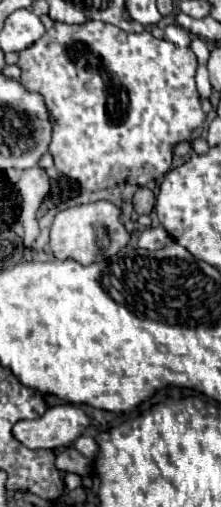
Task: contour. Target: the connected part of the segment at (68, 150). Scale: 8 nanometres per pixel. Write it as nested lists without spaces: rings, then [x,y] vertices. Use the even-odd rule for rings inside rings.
[[[87,21],[83,25],[67,25],[67,23],[55,23],[49,31],[45,31],[45,35],[35,41],[31,47],[23,49],[19,53],[19,61],[17,61],[19,69],[21,69],[21,83],[23,87],[27,87],[27,91],[31,93],[39,93],[45,101],[47,111],[51,111],[51,143],[49,143],[49,153],[53,155],[55,167],[75,179],[81,187],[81,191],[101,191],[101,189],[111,189],[115,185],[139,185],[145,187],[149,181],[159,181],[169,169],[171,169],[171,161],[173,161],[173,147],[181,141],[189,141],[193,131],[199,129],[205,121],[205,113],[201,109],[201,99],[195,87],[195,71],[197,71],[197,57],[195,53],[185,47],[175,47],[169,41],[163,39],[155,39],[149,31],[143,33],[125,33],[119,27],[111,25],[111,23],[103,23],[103,21]]]

